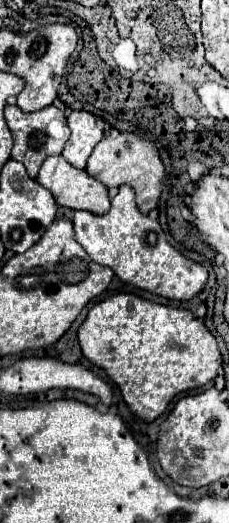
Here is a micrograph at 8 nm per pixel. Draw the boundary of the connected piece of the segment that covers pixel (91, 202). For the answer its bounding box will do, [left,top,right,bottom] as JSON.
[35,156,109,214]

